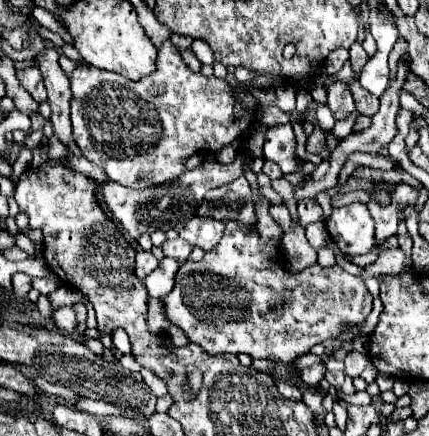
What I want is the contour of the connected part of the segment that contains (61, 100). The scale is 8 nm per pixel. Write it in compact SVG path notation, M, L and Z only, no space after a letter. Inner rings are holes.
M48 49L36 59L40 61L40 73L48 89L48 103L52 107L50 121L54 125L54 135L68 147L70 153L80 153L78 145L72 139L72 125L70 125L70 99L72 99L70 81L58 65L58 51Z

